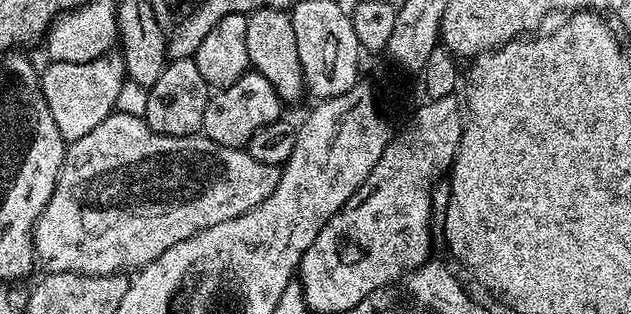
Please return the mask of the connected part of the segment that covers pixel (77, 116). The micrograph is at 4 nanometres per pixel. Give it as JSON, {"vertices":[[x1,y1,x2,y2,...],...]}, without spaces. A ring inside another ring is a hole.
{"vertices":[[109,50,85,64,53,60,45,65,39,73,42,98,46,98,46,106,54,114,54,126,58,126,58,134,65,142,86,138,98,122,117,111,116,99,126,79,124,58,119,51]]}

